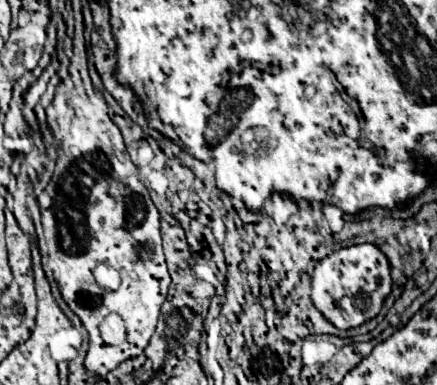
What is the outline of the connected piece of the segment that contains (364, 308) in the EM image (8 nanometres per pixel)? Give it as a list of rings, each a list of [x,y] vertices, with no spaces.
[[[372,243],[334,251],[332,255],[316,263],[312,275],[312,303],[338,329],[358,327],[376,317],[390,291],[392,277],[388,257]]]

